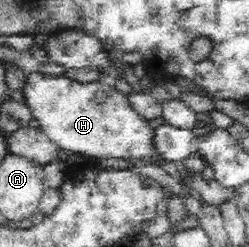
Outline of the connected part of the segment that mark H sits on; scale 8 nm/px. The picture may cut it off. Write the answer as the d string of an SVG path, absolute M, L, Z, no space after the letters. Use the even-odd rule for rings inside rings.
M39 71L27 75L27 88L23 91L24 101L31 114L33 120L37 120L41 131L57 144L61 150L73 152L86 158L99 157L99 159L127 159L127 161L137 161L139 165L146 163L147 165L163 165L161 154L155 150L155 132L149 125L149 120L133 106L127 95L118 91L112 82L95 80L87 83L77 83L72 79L60 76L44 75Z

